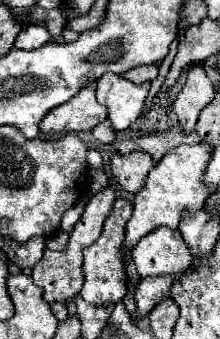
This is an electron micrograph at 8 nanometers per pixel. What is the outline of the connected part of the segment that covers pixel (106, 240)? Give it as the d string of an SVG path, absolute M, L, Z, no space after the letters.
M116 199L114 207L104 221L104 231L100 239L84 249L84 273L86 273L86 283L84 289L81 289L80 295L92 303L92 305L114 305L118 303L126 291L128 291L128 275L122 259L122 241L124 241L124 227L126 221L132 217L132 203L126 199Z

